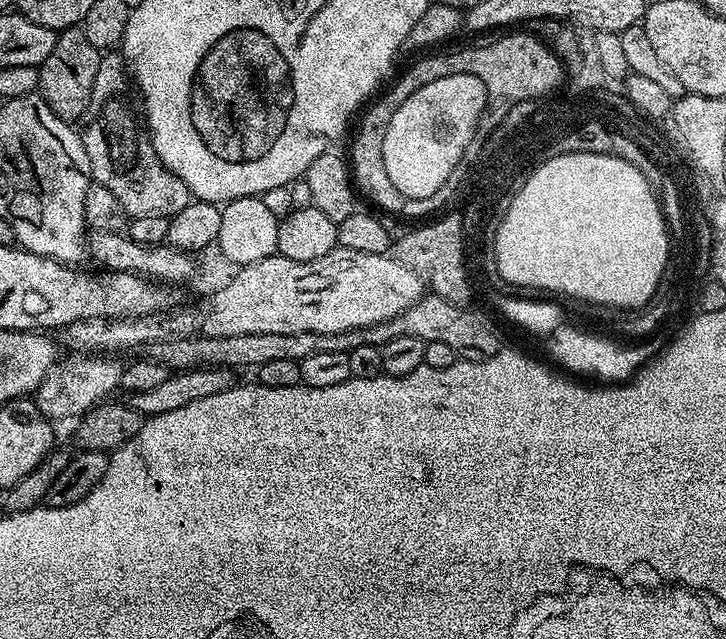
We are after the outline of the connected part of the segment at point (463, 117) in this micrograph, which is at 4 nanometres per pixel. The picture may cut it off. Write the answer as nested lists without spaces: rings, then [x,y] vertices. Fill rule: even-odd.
[[[450,74],[450,78],[438,78],[438,82],[430,82],[422,86],[422,90],[414,90],[398,110],[390,118],[390,126],[386,126],[386,138],[382,142],[382,158],[386,162],[386,174],[390,174],[390,182],[397,193],[409,196],[412,200],[423,202],[428,200],[439,187],[450,177],[451,171],[463,158],[471,139],[474,138],[479,119],[486,106],[486,86],[474,74]]]

